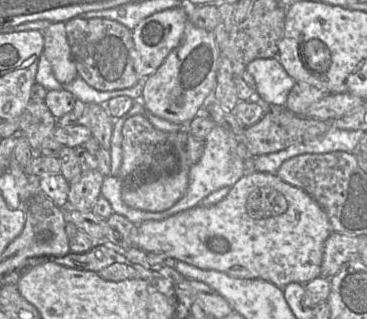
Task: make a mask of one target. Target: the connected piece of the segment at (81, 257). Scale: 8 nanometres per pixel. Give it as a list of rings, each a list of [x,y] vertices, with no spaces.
[[[96,242],[95,246],[86,253],[75,254],[70,252],[63,257],[46,256],[36,258],[35,260],[28,260],[25,269],[46,262],[53,262],[78,270],[90,270],[94,272],[99,272],[114,263],[133,266],[131,261],[109,248],[105,242]]]

